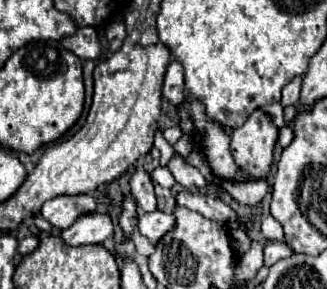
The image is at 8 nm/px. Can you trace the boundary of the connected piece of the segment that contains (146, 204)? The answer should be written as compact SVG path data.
M134 169L130 173L130 189L142 211L156 211L156 195L148 171Z

